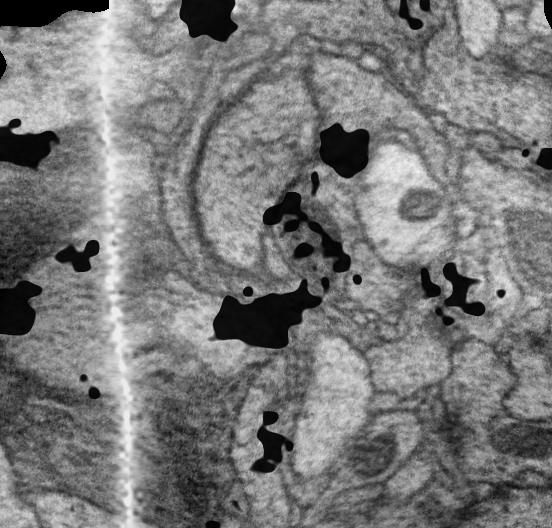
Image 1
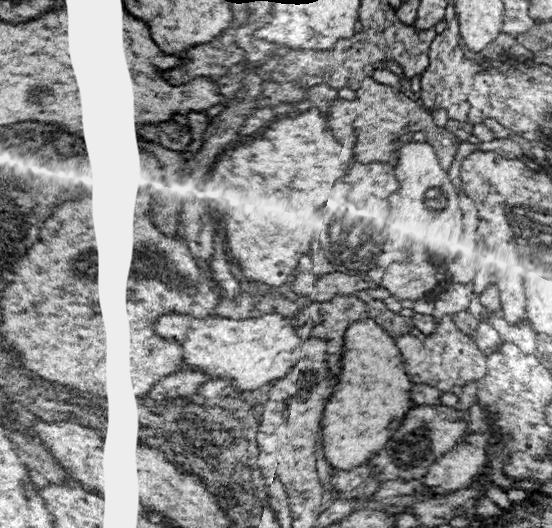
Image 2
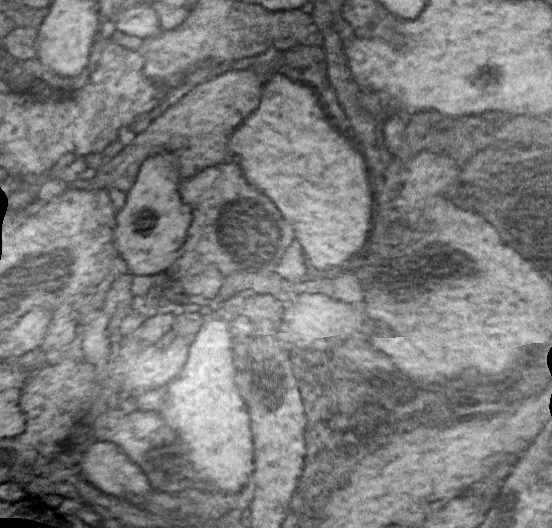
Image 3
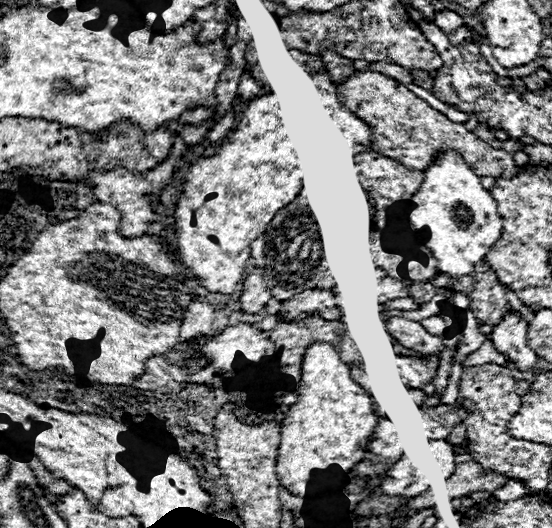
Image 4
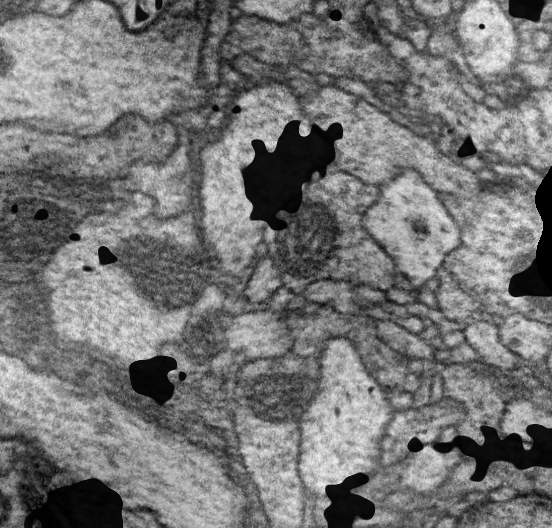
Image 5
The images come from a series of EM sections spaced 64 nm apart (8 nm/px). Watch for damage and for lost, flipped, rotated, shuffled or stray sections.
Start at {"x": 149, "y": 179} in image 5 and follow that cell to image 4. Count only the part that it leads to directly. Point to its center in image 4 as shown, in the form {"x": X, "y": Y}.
{"x": 132, "y": 195}

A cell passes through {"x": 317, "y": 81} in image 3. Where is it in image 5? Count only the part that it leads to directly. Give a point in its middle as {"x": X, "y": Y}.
{"x": 231, "y": 74}

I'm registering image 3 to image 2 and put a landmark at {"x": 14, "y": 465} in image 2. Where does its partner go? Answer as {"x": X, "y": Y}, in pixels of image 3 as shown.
{"x": 520, "y": 475}

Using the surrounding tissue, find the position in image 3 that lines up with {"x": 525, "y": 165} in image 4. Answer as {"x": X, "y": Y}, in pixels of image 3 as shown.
{"x": 83, "y": 183}

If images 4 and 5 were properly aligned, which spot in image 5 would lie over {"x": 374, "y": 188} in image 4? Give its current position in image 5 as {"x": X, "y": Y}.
{"x": 333, "y": 201}

